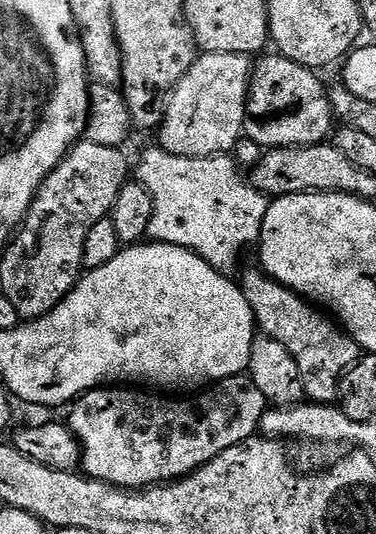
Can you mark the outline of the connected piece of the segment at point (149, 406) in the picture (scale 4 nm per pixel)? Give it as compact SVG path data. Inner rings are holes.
M243 373L230 375L193 397L167 397L146 389L131 389L126 385L106 385L101 389L87 391L74 400L69 408L68 426L82 447L80 467L89 478L103 479L113 487L145 489L183 479L224 453L224 449L255 438L266 410L268 404L264 393L256 389L249 374Z

